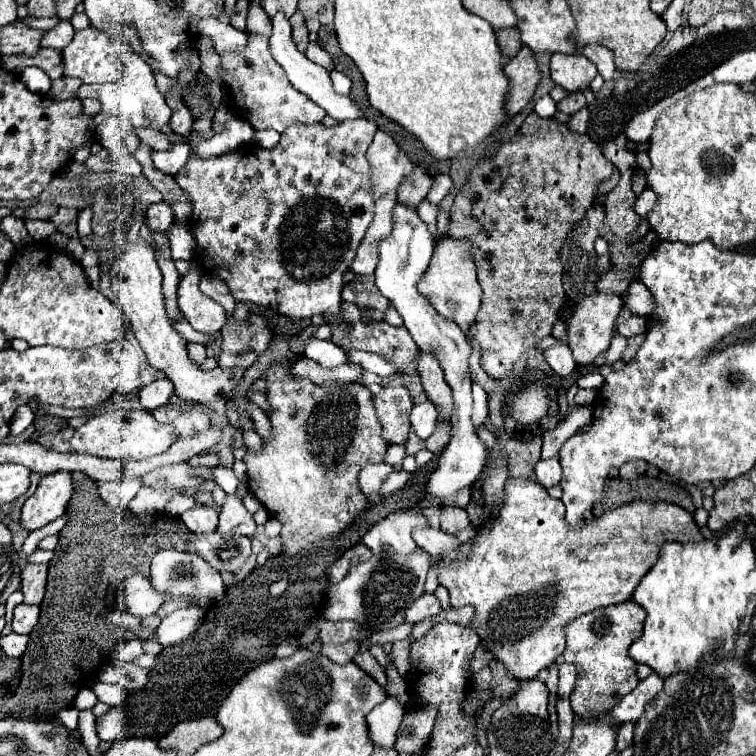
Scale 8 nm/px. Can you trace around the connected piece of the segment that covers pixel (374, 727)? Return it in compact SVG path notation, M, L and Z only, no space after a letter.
M388 697L384 703L374 707L366 717L372 743L380 745L380 747L392 747L404 713L406 713L406 709L392 697Z

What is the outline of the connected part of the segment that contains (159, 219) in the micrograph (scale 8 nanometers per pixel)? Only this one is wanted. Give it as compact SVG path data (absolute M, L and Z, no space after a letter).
M160 201L160 203L154 203L154 205L148 207L146 219L148 219L148 227L152 231L166 231L172 225L174 215L172 215L170 205L164 203L164 201Z

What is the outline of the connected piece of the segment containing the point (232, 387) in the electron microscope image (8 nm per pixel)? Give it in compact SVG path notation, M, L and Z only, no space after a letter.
M136 237L136 241L124 239L120 243L120 249L122 253L116 265L110 269L112 289L118 293L122 301L122 311L130 319L132 331L142 351L146 353L150 365L166 373L166 377L174 383L178 399L186 403L208 405L212 411L224 415L228 411L228 397L238 393L240 377L234 377L230 371L222 371L220 367L212 369L212 373L204 373L198 365L190 361L186 351L186 339L178 335L178 331L172 327L166 315L164 295L162 295L162 273L154 259L152 247L142 237Z

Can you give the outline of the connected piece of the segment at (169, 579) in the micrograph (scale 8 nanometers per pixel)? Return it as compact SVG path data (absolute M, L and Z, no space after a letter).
M162 549L154 555L150 581L162 593L168 593L172 597L190 597L200 605L208 605L224 597L224 583L220 573L198 555L176 551L176 549Z

